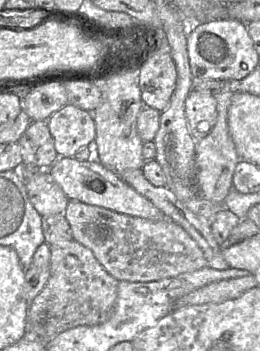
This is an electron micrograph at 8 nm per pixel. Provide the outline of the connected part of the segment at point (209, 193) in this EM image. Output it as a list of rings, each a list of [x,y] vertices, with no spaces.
[[[221,91],[215,96],[217,101],[217,120],[210,133],[200,141],[196,141],[195,161],[196,174],[204,197],[216,204],[223,204],[230,192],[234,170],[240,160],[228,126],[228,110],[233,92]]]

